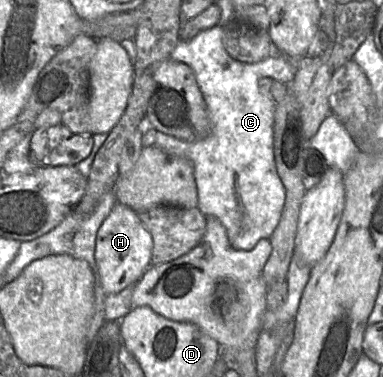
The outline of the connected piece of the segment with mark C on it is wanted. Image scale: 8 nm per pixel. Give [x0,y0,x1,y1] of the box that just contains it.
[155,25,298,251]

